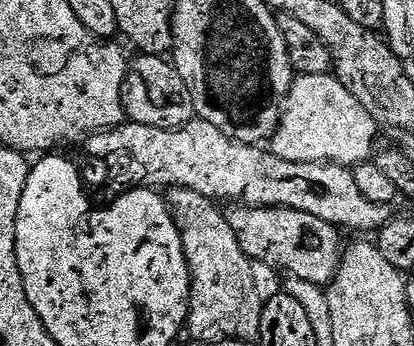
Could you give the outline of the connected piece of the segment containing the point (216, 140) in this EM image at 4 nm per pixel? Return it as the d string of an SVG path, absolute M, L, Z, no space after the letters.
M198 117L183 127L157 129L153 125L141 125L124 121L110 131L96 131L86 140L85 146L107 166L107 179L115 193L128 189L174 189L184 187L193 193L201 193L212 201L228 199L228 204L242 205L252 209L260 207L288 207L301 209L301 213L313 213L321 221L329 221L335 227L351 231L378 232L393 217L391 207L369 201L357 189L352 168L341 163L294 163L277 157L269 149L250 143L238 143L225 137L217 125Z

